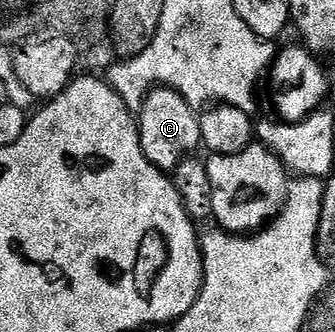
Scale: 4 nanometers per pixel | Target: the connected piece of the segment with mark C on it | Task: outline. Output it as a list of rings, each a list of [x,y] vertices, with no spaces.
[[[158,86],[150,90],[139,111],[139,129],[143,156],[155,168],[173,172],[181,161],[201,146],[201,119],[198,111],[183,95],[170,86]]]

